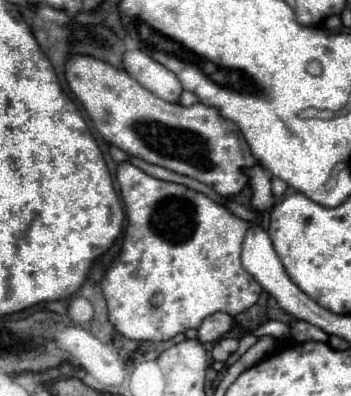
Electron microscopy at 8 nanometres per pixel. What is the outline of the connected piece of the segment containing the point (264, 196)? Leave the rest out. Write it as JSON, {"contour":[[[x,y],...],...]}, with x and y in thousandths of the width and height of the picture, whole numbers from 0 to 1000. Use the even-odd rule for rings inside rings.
{"contour":[[[726,419],[715,429],[704,429],[709,449],[715,449],[715,475],[721,475],[721,520],[726,530],[738,535],[755,535],[766,530],[778,515],[783,515],[783,500],[772,490],[772,455],[761,449],[755,429],[744,419]]]}

